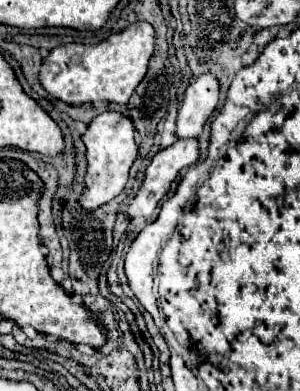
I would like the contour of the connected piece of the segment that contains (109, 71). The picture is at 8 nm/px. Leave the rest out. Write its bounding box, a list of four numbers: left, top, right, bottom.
[38,22,154,106]

